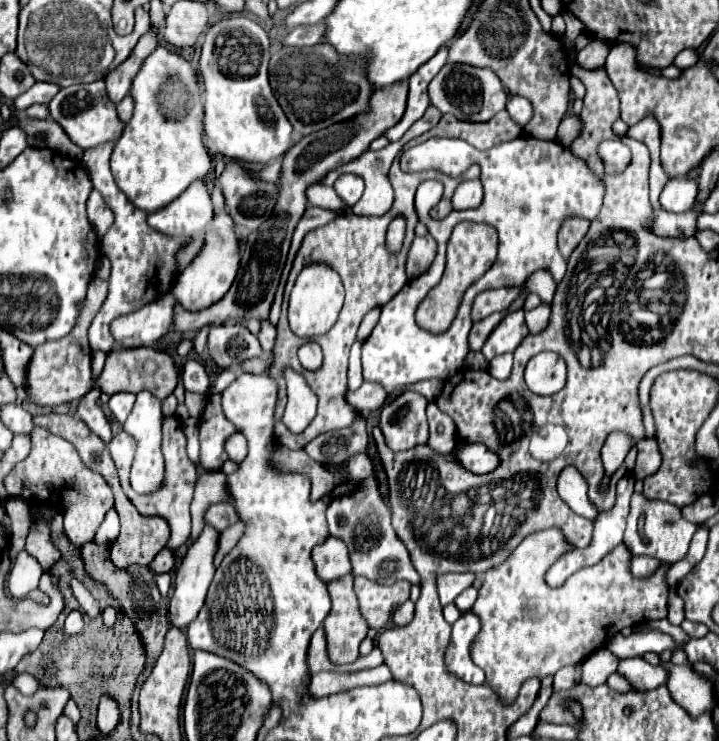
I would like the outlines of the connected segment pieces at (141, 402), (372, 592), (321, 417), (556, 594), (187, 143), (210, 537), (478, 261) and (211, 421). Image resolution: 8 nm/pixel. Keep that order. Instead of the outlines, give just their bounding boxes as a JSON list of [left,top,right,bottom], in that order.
[[124,392,164,494],[354,578,410,630],[268,158,480,450],[472,530,672,705],[110,44,212,214],[168,526,220,630],[416,222,498,332],[200,394,238,472]]

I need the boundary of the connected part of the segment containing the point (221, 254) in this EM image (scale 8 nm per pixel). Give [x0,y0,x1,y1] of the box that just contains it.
[170,186,240,312]

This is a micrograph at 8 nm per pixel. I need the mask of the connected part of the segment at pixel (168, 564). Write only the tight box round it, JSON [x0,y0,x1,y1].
[150,548,176,574]

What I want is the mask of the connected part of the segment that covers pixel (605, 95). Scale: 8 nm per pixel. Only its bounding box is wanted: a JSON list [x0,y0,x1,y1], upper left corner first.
[570,62,620,176]

